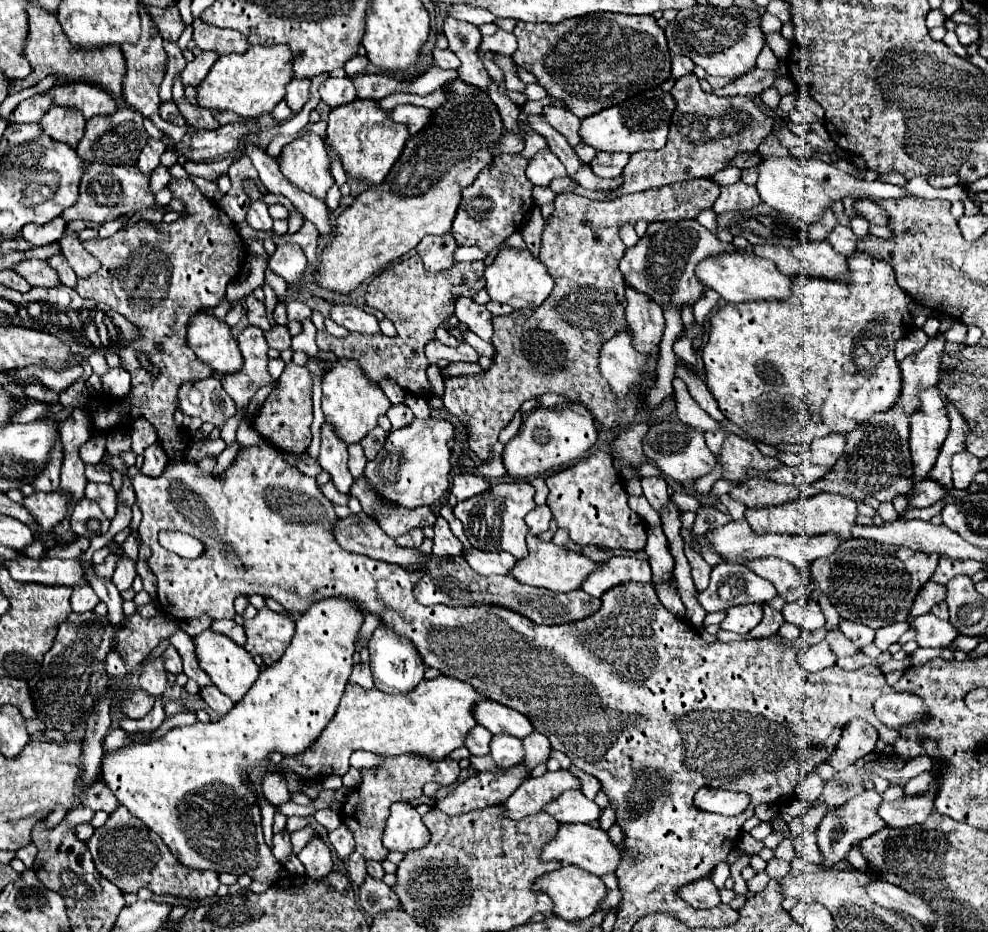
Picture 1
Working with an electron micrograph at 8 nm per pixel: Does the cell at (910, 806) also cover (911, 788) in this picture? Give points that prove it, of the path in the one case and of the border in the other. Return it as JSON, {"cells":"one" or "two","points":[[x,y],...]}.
{"cells":"two","points":[[905,794],[907,796],[912,797],[917,797],[918,795],[925,795],[928,792],[928,789],[930,789],[930,785],[932,784],[933,773]]}

